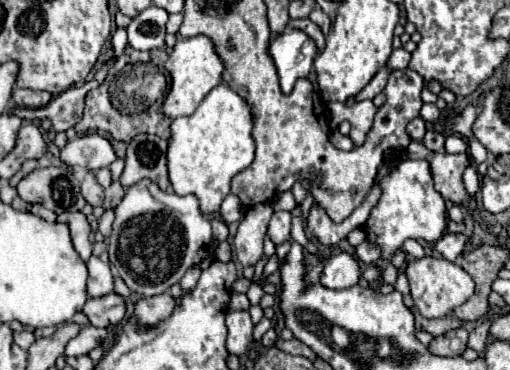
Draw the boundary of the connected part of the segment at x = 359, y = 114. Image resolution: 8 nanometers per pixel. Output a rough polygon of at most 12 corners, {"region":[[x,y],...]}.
{"region":[[370,100],[346,106],[332,102],[332,128],[352,124],[350,140],[362,146],[378,108]]}

